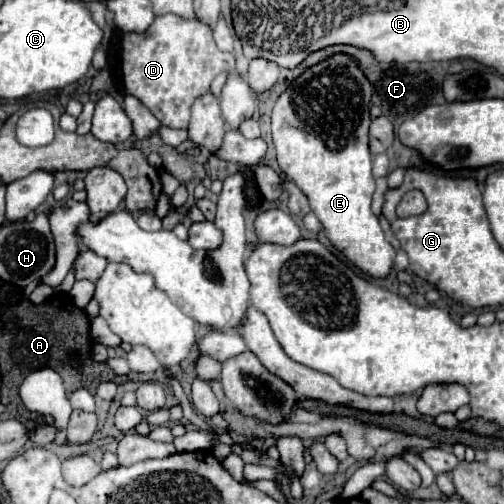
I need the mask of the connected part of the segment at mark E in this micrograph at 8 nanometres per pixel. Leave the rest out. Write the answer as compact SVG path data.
M332 54L316 66L306 68L292 84L280 94L272 112L272 140L276 146L278 164L294 184L310 200L312 212L324 226L326 238L362 272L372 278L384 278L394 262L394 248L386 242L386 236L378 224L378 218L370 210L374 194L372 156L368 150L368 126L370 126L370 96L372 86L354 56Z

